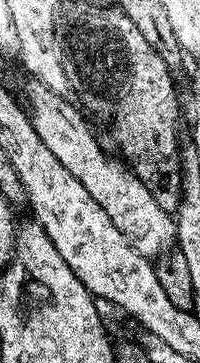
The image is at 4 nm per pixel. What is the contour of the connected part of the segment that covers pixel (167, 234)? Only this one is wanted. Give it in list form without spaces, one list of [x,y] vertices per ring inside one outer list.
[[[39,82],[33,83],[26,104],[38,137],[70,174],[74,174],[75,178],[86,186],[94,201],[106,210],[107,217],[114,222],[119,233],[138,254],[149,258],[165,255],[176,244],[176,221],[173,213],[162,210],[162,206],[154,202],[150,190],[142,186],[142,182],[133,174],[131,168],[121,161],[120,165],[104,153],[103,146],[96,141],[91,126],[87,124],[89,121],[79,109],[68,105],[64,98],[61,93],[52,92]]]

